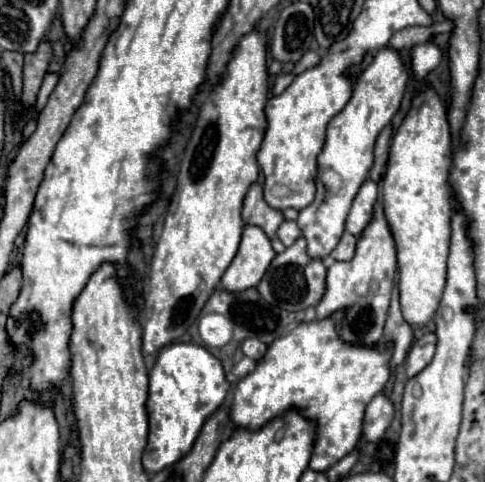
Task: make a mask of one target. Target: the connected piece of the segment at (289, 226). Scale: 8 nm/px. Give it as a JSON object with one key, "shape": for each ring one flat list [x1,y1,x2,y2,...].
{"shape":[[283,221,279,231,277,231,277,237,283,241,283,245,293,245,299,237,301,237,301,229,297,227,295,221]]}

